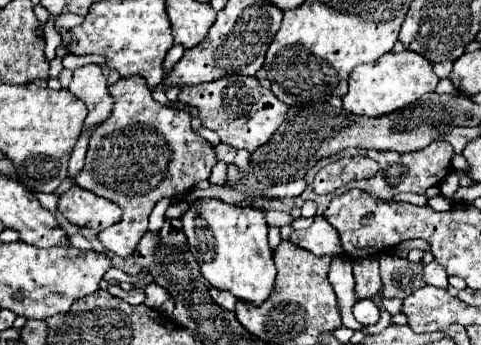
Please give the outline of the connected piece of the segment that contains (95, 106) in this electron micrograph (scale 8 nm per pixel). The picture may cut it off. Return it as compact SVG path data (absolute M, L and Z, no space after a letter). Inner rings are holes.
M85 65L73 71L73 81L69 83L69 91L77 95L89 109L89 115L85 119L85 127L103 123L111 109L113 109L113 95L109 95L107 77L103 75L103 69L99 65Z

